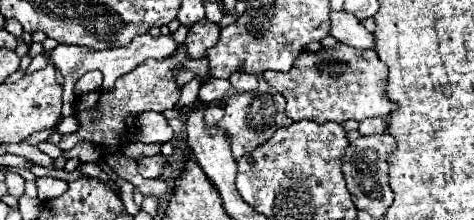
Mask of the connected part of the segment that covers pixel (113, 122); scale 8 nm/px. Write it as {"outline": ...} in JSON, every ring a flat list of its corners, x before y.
{"outline":[[179,44,177,52,165,60,145,60,145,64,139,64,135,70,127,72,125,76,121,76,115,82,115,88,99,88,93,92,85,92,79,94,75,100,75,118,79,122,79,130,73,134,63,134,63,138,59,140,59,148,61,150,69,150,77,144,97,144,101,148,109,148,109,146,127,146,129,142,135,140,137,136,137,116,145,110,157,110,157,112,165,112,175,108,175,104,179,102,181,96,181,86,177,84,177,76,181,72,193,72,201,84,205,84,207,80,211,80,209,76,209,62,207,58,189,58,185,44]]}

